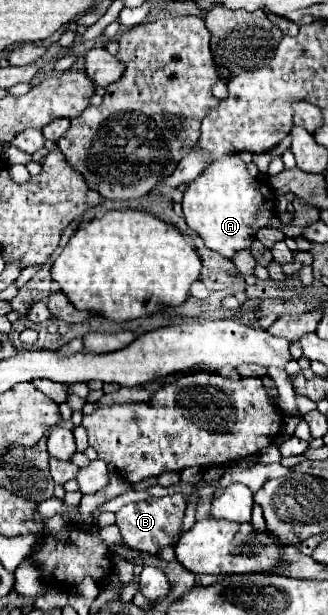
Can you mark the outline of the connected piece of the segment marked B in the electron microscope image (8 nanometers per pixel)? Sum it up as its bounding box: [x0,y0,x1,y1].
[116,492,186,556]

